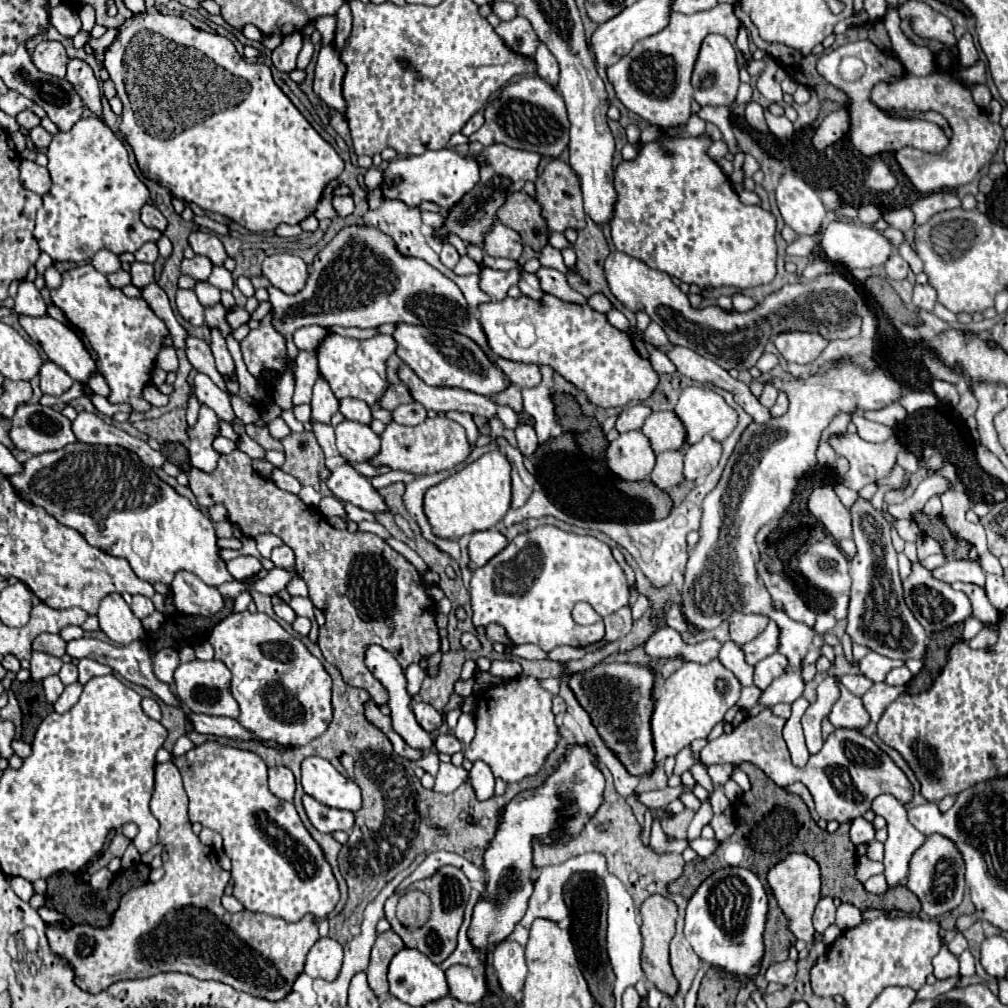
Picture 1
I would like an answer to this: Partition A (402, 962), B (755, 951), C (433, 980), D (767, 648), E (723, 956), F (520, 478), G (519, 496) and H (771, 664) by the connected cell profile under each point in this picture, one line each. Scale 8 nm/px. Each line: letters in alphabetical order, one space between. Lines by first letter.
A C
B E
D
F G
H

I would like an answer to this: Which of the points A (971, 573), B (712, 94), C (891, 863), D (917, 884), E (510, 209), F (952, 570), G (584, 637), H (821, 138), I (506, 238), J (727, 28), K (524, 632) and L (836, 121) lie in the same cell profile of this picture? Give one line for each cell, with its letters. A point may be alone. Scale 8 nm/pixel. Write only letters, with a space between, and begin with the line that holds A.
A F
B
C
D
E
G K
H L
I
J

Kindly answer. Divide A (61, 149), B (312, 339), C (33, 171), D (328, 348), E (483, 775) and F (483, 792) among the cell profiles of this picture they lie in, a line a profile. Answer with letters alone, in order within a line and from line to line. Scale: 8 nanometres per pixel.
A
B
C
D
E F

